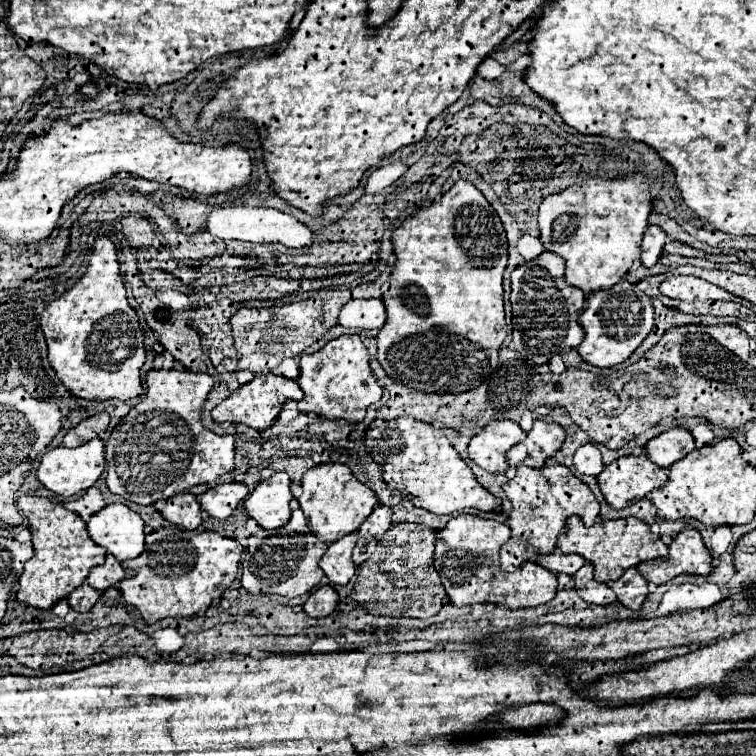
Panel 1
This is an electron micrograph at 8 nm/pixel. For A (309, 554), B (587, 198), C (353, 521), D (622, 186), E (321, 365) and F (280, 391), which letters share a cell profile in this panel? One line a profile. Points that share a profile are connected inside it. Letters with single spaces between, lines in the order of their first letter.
A
B D
C
E
F

